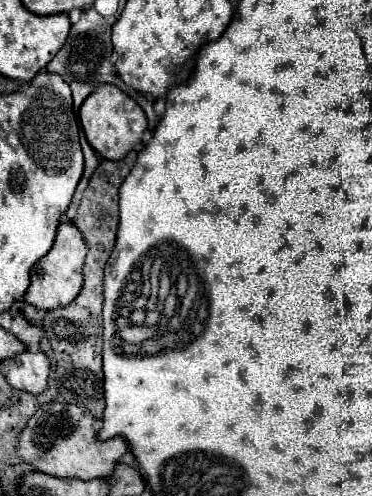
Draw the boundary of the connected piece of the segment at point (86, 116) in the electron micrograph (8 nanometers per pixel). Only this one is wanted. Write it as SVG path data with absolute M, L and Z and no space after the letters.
M103 84L97 88L97 92L93 92L93 96L89 96L89 100L85 100L79 110L79 120L87 142L105 160L123 160L127 152L135 148L147 128L143 110L135 104L135 100L131 100L113 84Z

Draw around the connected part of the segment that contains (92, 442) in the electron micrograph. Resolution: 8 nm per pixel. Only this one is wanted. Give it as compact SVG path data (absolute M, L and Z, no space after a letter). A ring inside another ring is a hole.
M51 402L31 416L29 424L19 434L17 452L25 462L33 464L43 474L51 474L57 478L93 480L107 478L109 472L113 472L115 464L127 452L127 442L121 436L111 440L97 440L95 418L87 408Z

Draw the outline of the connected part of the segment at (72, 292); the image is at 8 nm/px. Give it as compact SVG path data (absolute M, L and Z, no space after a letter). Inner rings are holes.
M73 222L59 224L53 248L31 268L30 284L25 292L25 300L41 310L55 310L71 304L83 288L83 262L87 250L89 250L87 242Z

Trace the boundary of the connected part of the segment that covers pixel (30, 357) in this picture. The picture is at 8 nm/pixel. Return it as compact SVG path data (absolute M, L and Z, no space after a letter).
M23 352L13 360L1 362L1 370L13 388L19 388L31 394L41 394L47 390L51 364L43 352L35 352L35 354Z

